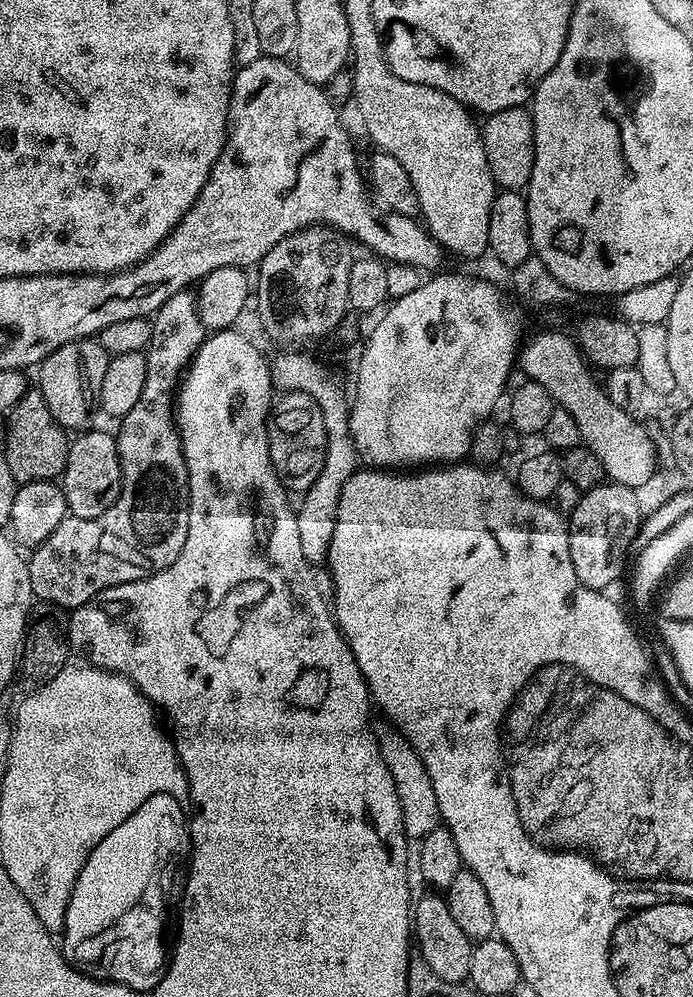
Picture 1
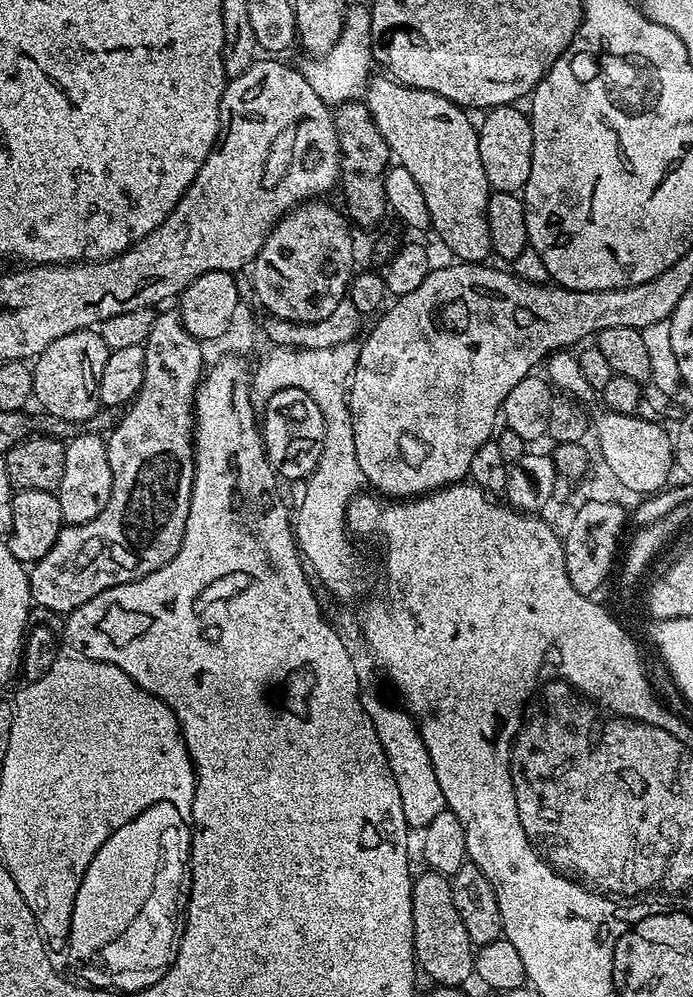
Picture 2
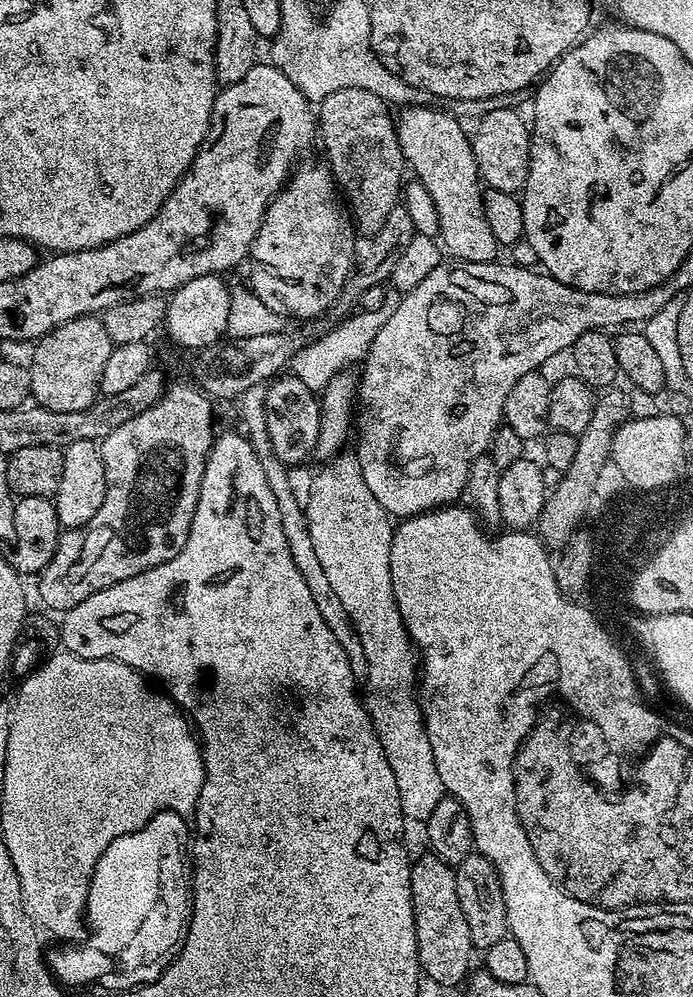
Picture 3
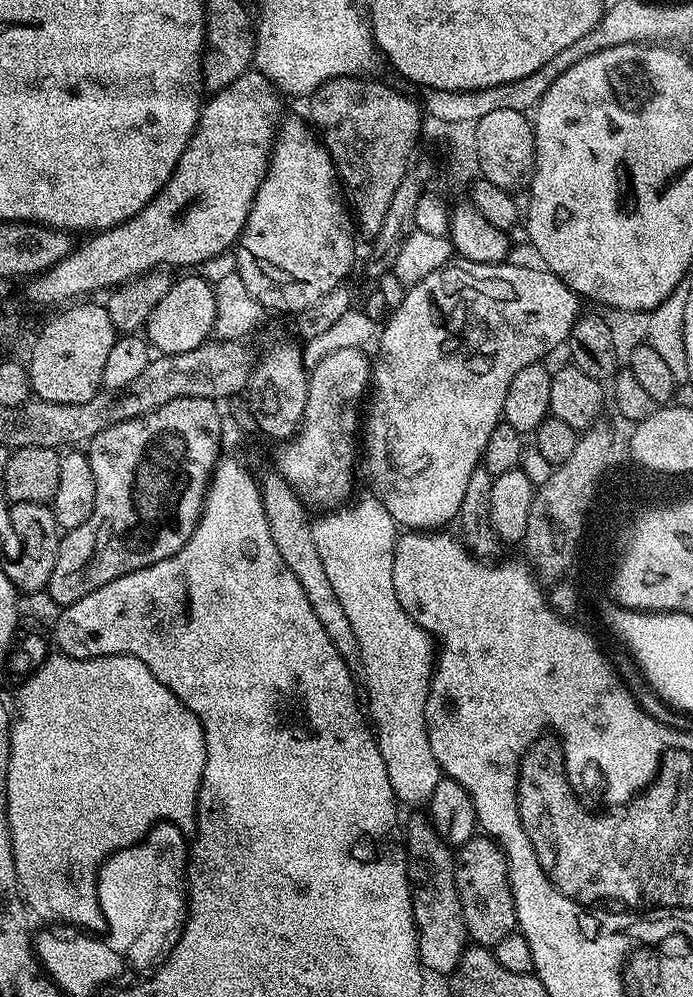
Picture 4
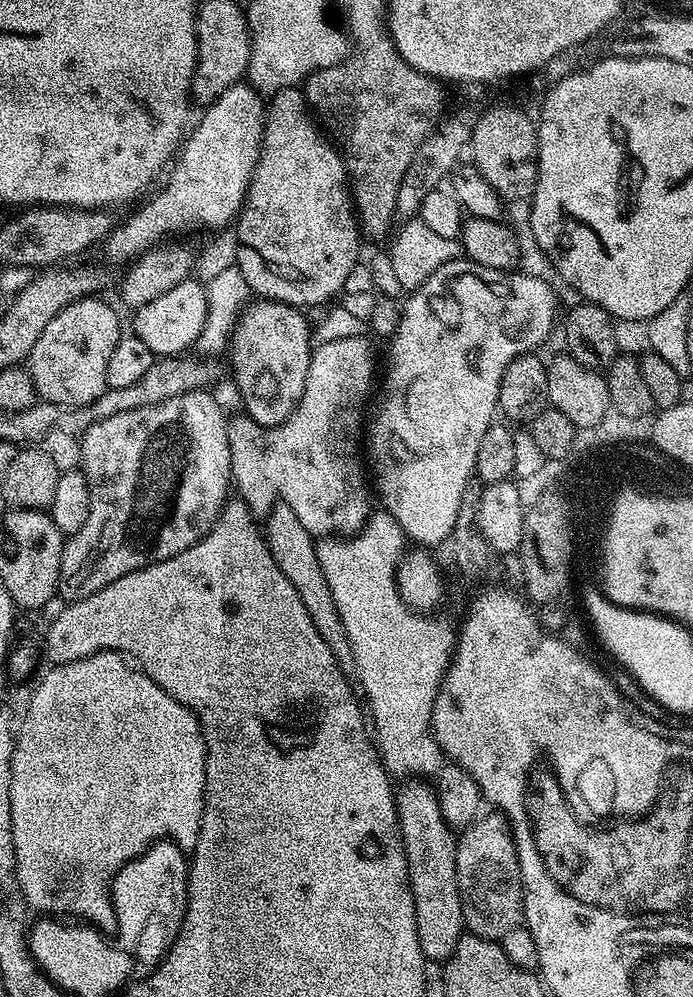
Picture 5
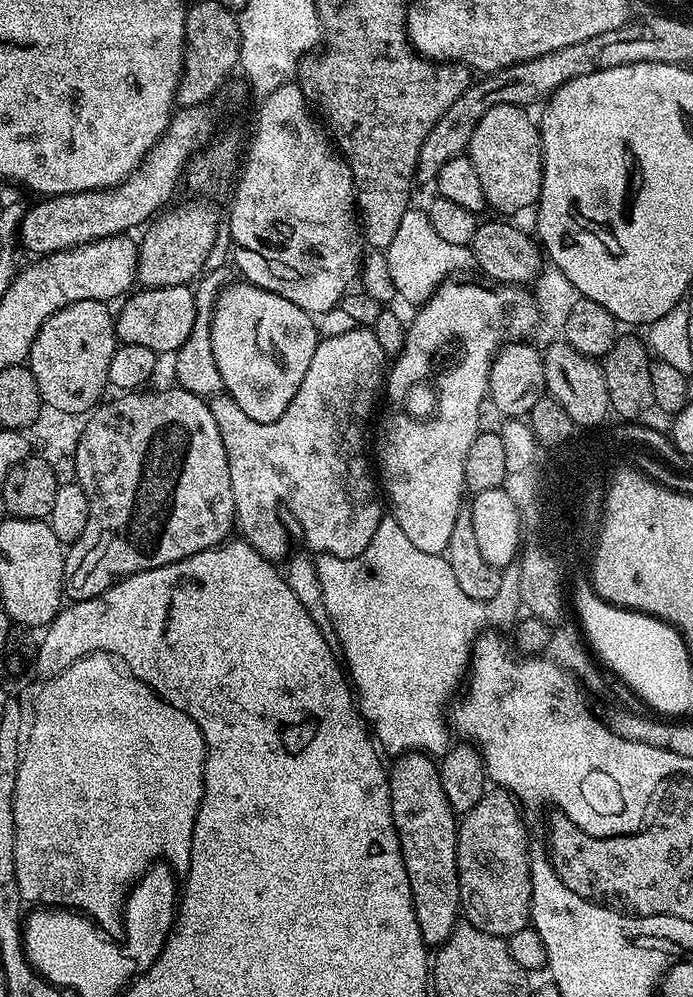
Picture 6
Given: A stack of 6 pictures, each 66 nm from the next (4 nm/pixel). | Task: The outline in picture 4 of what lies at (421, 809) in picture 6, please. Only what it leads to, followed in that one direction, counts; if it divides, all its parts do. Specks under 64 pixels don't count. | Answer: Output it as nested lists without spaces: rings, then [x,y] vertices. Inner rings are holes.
[[[427,819],[407,821],[406,851],[408,882],[412,885],[412,913],[421,965],[429,973],[451,977],[469,943],[462,902],[456,885],[456,857],[453,849],[436,833]]]

